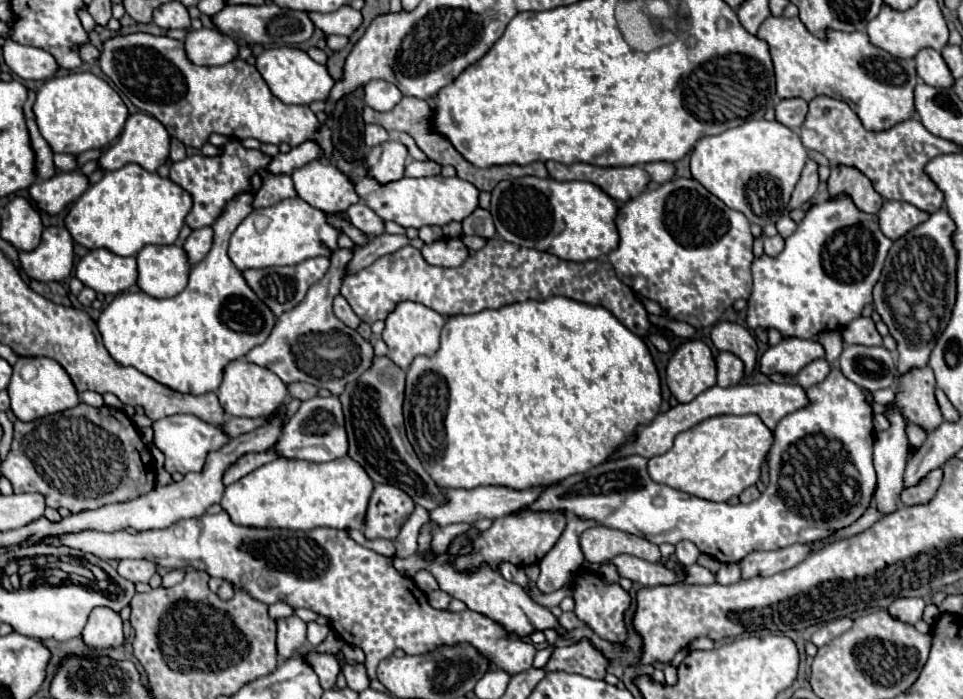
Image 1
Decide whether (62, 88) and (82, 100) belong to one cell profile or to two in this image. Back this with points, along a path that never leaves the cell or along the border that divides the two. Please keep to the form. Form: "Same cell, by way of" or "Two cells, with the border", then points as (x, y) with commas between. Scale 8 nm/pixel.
Same cell, by way of (70, 97)

